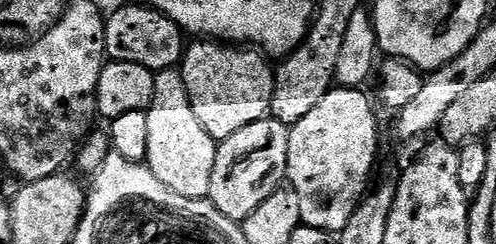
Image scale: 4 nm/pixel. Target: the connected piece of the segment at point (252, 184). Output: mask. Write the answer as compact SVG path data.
M272 115L255 123L247 123L243 131L235 131L227 140L220 142L215 155L215 171L211 171L211 191L207 200L212 203L227 219L243 223L258 207L271 199L271 195L282 188L289 168L287 167L287 143L290 126L279 123Z

